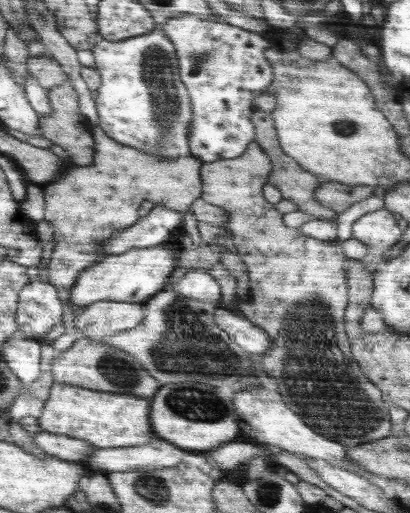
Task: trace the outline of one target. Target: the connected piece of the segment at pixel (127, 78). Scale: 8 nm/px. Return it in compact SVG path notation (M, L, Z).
M155 25L154 30L126 41L103 39L91 50L101 75L95 99L99 126L117 142L160 159L194 157L188 135L195 115L179 73L178 51L162 29Z

